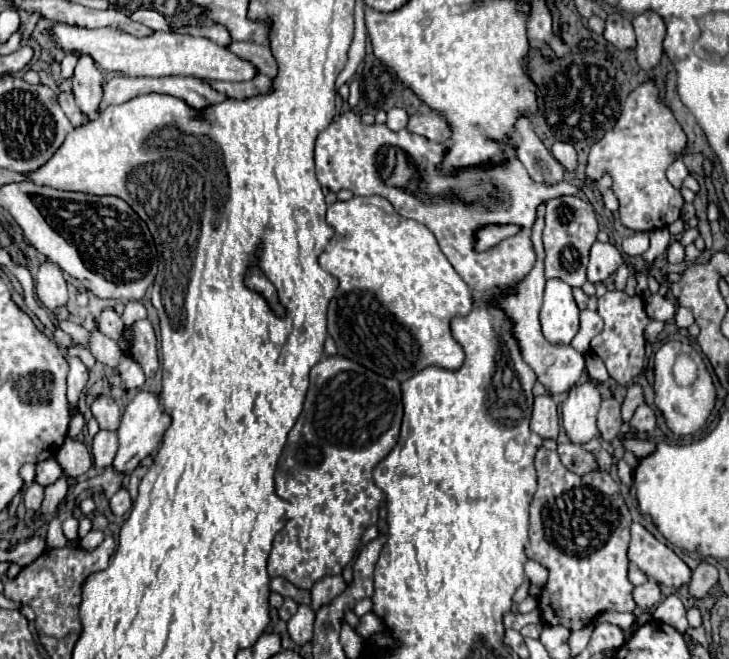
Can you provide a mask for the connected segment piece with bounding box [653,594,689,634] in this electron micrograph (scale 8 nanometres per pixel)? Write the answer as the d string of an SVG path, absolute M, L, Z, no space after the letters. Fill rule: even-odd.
M671 594L671 596L667 596L659 606L657 606L657 610L653 612L653 618L657 620L657 622L665 622L665 624L669 624L669 626L673 626L673 628L677 628L681 634L687 630L687 618L685 618L685 606L683 606L683 602L675 596L675 594Z

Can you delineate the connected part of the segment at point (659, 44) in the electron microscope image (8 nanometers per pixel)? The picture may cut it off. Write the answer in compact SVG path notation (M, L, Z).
M643 12L633 18L633 28L637 34L637 62L643 70L651 70L663 56L665 22L657 12Z

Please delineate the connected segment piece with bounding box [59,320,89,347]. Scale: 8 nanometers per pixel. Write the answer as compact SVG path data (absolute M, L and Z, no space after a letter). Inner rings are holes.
M69 320L59 322L59 327L69 334L78 345L89 346L89 331L84 327L72 324Z

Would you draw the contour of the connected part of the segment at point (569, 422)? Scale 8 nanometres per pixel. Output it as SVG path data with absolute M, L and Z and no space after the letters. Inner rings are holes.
M593 382L569 390L567 400L561 404L561 420L571 442L585 444L597 436L595 420L599 404L601 394Z

